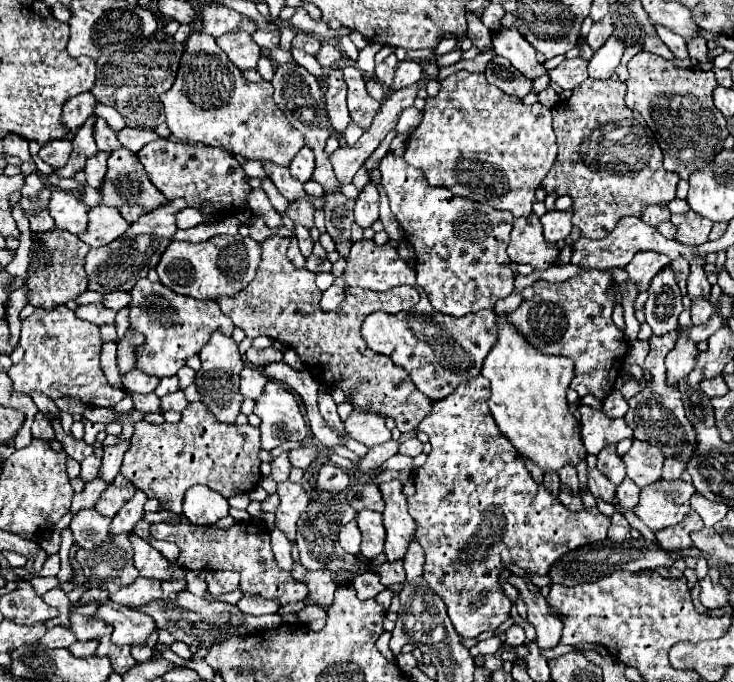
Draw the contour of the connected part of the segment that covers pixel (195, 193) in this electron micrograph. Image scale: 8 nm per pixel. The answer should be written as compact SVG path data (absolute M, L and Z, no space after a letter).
M157 139L147 143L139 153L139 161L143 163L151 183L167 197L167 199L185 199L191 207L199 207L207 219L219 221L221 217L243 209L247 197L251 195L249 179L235 159L235 155L211 147L211 145L187 145L171 139Z

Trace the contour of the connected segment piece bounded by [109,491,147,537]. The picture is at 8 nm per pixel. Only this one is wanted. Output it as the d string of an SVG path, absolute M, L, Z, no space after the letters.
M137 491L129 503L125 503L125 507L113 517L111 521L111 529L109 529L109 535L121 535L121 533L131 533L133 527L141 521L143 517L143 503L145 503L147 495L143 491Z

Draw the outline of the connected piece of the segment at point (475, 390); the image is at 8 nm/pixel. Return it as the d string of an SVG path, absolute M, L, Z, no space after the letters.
M477 375L475 379L469 379L467 383L461 383L447 399L441 399L441 401L435 401L433 403L431 413L417 427L419 431L425 431L429 435L429 443L431 443L433 449L431 449L431 453L427 457L427 463L417 469L417 475L415 475L415 489L417 491L415 491L415 495L413 497L407 497L407 501L409 501L409 513L417 521L415 539L421 543L421 547L425 551L423 579L429 583L429 587L447 605L447 613L449 613L449 617L453 621L453 627L455 627L455 631L461 637L477 637L483 631L495 631L501 623L505 623L509 619L509 611L513 607L513 601L505 595L503 587L499 585L501 571L509 569L509 565L517 565L517 567L521 567L523 571L527 571L531 575L547 575L549 573L549 567L561 555L565 555L567 551L573 551L575 547L581 547L583 543L593 543L593 541L605 539L607 537L607 529L611 525L611 519L605 517L603 513L599 513L597 509L583 509L579 513L569 511L563 503L559 503L557 499L553 499L551 493L543 485L537 485L533 481L531 473L525 467L525 459L515 451L515 447L511 447L511 443L507 443L507 439L503 439L503 435L499 435L499 429L495 427L495 421L491 419L491 411L489 411L489 403L487 401L489 401L489 383L487 383L487 379L483 375Z

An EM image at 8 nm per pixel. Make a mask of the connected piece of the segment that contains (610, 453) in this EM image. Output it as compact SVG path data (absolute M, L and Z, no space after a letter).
M607 447L597 455L597 469L613 483L619 485L625 479L625 467L621 457L615 453L615 447Z

